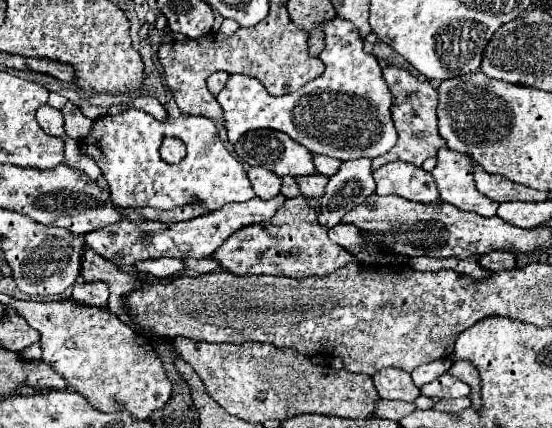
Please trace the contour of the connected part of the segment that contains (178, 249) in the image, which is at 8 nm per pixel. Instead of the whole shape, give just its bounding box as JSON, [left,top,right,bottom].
[85,195,285,267]

